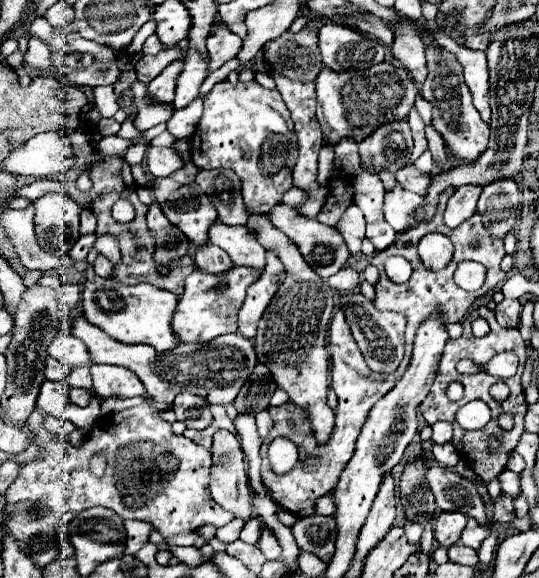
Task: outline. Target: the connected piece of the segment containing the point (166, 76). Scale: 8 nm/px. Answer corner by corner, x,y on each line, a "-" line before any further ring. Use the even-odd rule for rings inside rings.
182,60
172,62
162,70
160,76
156,76
148,84
148,96
152,102
158,104
172,104
174,102
174,88
176,88
176,76
180,74
180,64

